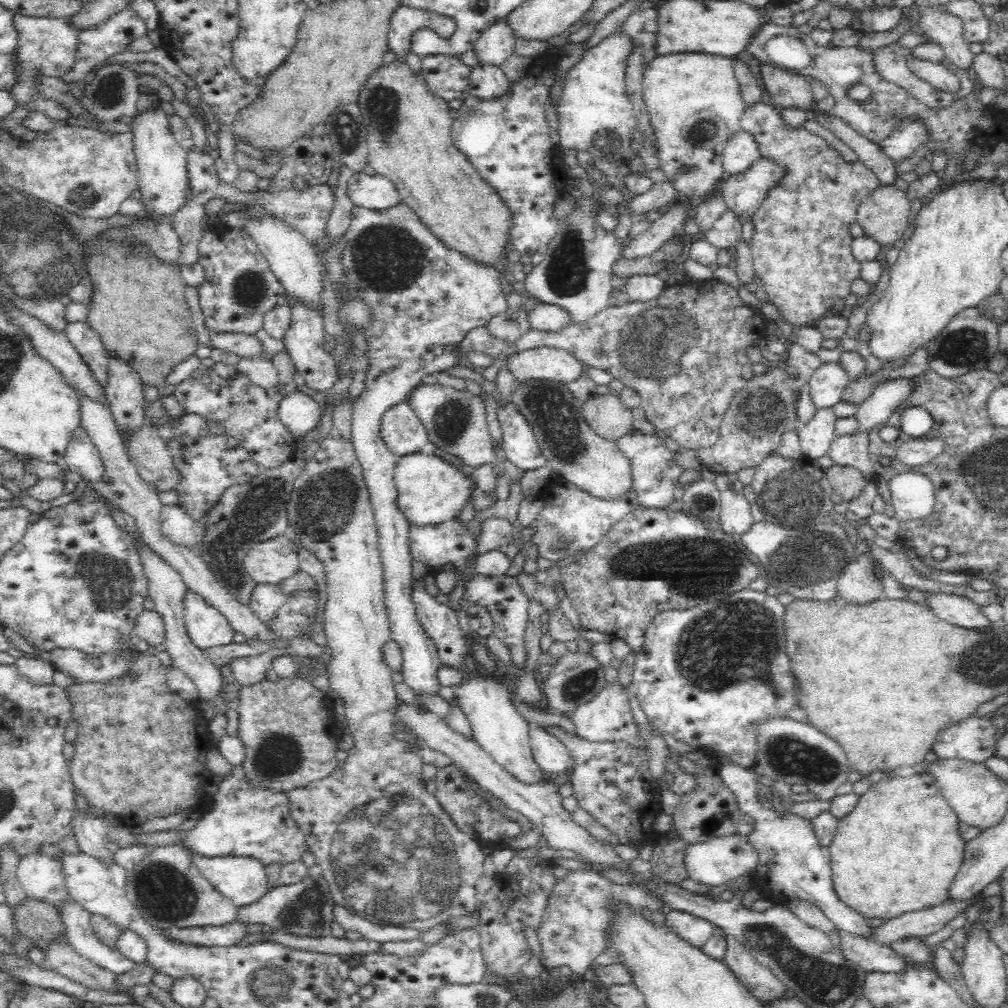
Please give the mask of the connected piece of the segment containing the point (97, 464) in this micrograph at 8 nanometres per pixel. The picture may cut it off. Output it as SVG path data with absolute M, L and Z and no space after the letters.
M81 425L74 429L64 459L72 472L77 472L83 478L82 485L98 483L104 478L105 466L100 451Z

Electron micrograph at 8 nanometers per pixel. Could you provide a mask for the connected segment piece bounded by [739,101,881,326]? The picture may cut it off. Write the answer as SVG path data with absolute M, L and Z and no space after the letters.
M760 101L746 106L739 123L741 130L754 136L761 156L787 168L781 183L770 189L751 218L754 232L748 245L753 258L753 282L767 294L767 300L775 305L785 322L809 326L820 316L831 312L838 298L850 295L854 280L860 277L860 262L850 250L853 237L848 225L856 222L860 203L881 185L880 179L859 160L848 162L843 159L835 148L805 127L791 130L782 121L780 110L771 103Z

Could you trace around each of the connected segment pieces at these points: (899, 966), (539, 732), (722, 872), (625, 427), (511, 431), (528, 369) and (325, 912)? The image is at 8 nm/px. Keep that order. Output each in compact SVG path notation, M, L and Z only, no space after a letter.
M839 928L838 934L841 938L843 956L866 972L898 973L907 966L898 953L888 945L880 944L872 938L850 934Z
M529 728L529 741L534 761L548 776L555 776L573 764L567 746L546 728Z
M739 833L716 836L705 841L687 844L684 864L690 879L709 886L720 886L738 876L750 875L757 869L759 854L749 843L747 835Z
M594 394L583 403L582 414L594 432L608 440L617 441L621 436L634 432L634 417L619 396Z
M512 403L497 410L497 419L501 425L504 458L510 460L520 470L534 470L548 464L546 457L535 439L530 423L516 411Z
M554 347L531 348L513 354L506 366L517 382L532 378L569 383L576 380L584 370L583 363L571 352Z
M323 876L316 880L306 877L294 884L270 888L256 902L237 909L237 920L244 924L263 924L266 929L318 938L331 934L330 928L335 921L334 905L329 882Z

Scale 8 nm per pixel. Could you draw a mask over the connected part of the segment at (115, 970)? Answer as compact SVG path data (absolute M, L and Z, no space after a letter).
M76 903L60 905L57 909L66 925L68 944L76 949L79 956L116 976L134 968L136 963L125 958L116 947L100 942L90 924L91 912Z

